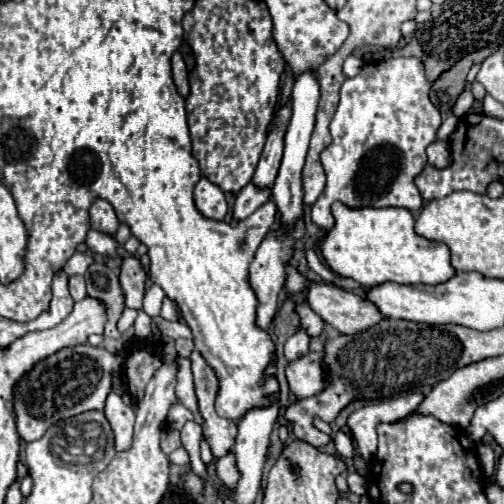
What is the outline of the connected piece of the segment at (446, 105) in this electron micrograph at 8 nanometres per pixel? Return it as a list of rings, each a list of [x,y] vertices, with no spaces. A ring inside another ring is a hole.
[[[480,49],[476,53],[470,53],[468,57],[460,59],[448,73],[444,73],[444,77],[436,79],[436,83],[432,85],[430,97],[432,97],[432,103],[440,109],[444,119],[452,115],[452,107],[456,99],[466,89],[466,75],[470,67],[476,65],[480,59],[486,59],[488,55],[490,55],[490,49]]]

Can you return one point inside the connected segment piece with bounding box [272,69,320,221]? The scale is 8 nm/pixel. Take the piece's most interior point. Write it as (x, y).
(305, 92)

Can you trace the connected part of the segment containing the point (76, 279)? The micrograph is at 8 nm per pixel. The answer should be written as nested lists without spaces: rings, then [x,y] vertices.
[[[72,275],[70,277],[70,293],[74,301],[82,301],[86,297],[86,283],[82,275]]]

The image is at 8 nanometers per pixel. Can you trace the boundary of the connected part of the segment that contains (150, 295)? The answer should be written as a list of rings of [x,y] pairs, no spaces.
[[[152,285],[145,293],[142,309],[152,318],[159,316],[164,297],[164,291],[159,286]]]

